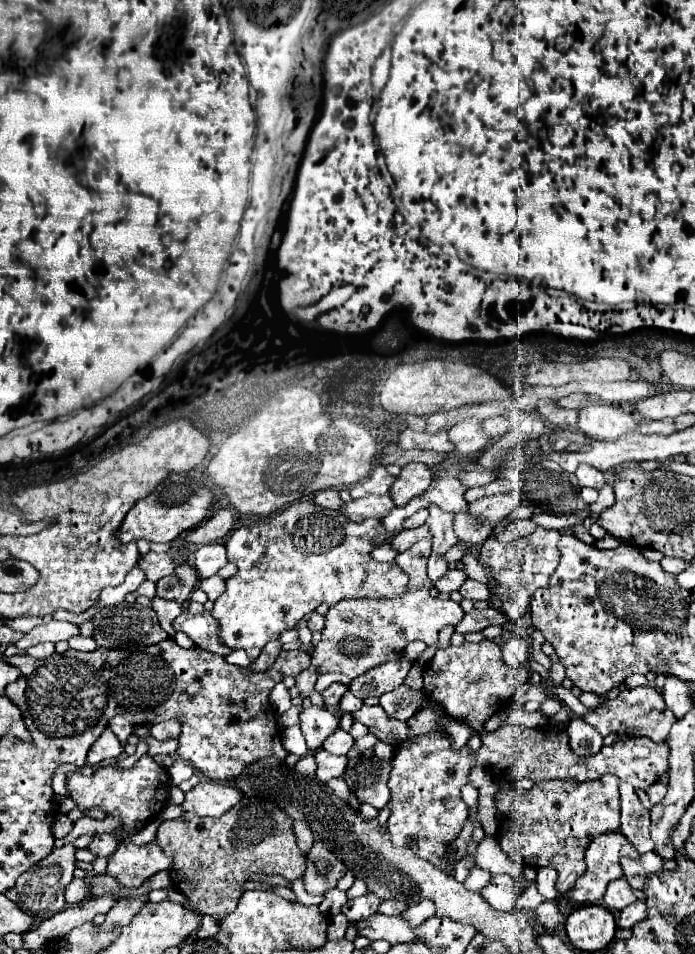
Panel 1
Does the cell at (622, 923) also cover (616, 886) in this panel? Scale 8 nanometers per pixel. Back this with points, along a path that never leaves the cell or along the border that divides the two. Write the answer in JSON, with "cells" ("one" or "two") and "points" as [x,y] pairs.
{"cells":"two","points":[[615,914],[618,914],[623,908],[638,900]]}

